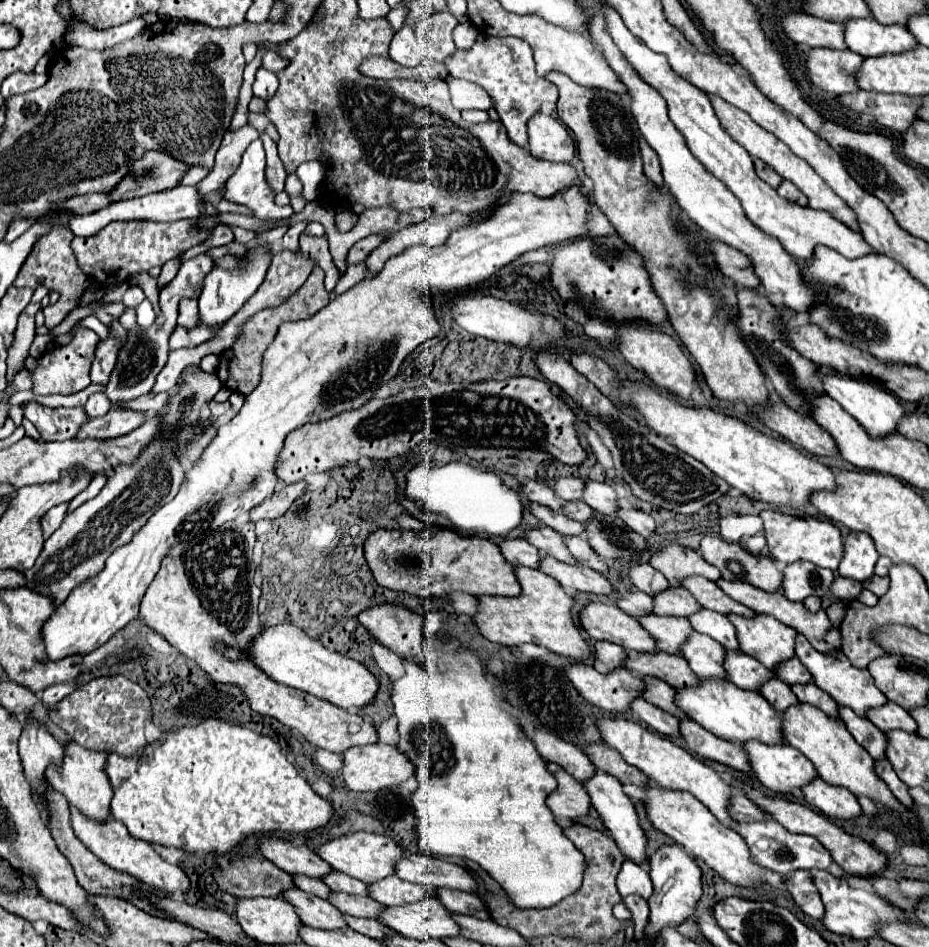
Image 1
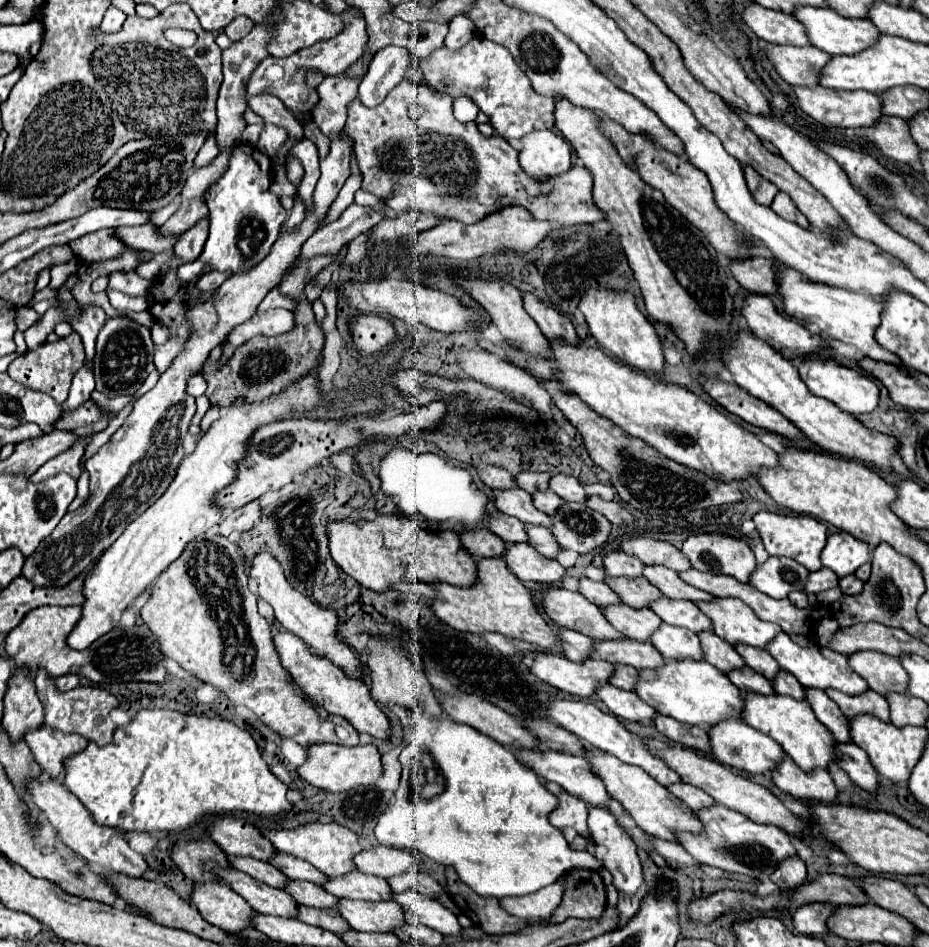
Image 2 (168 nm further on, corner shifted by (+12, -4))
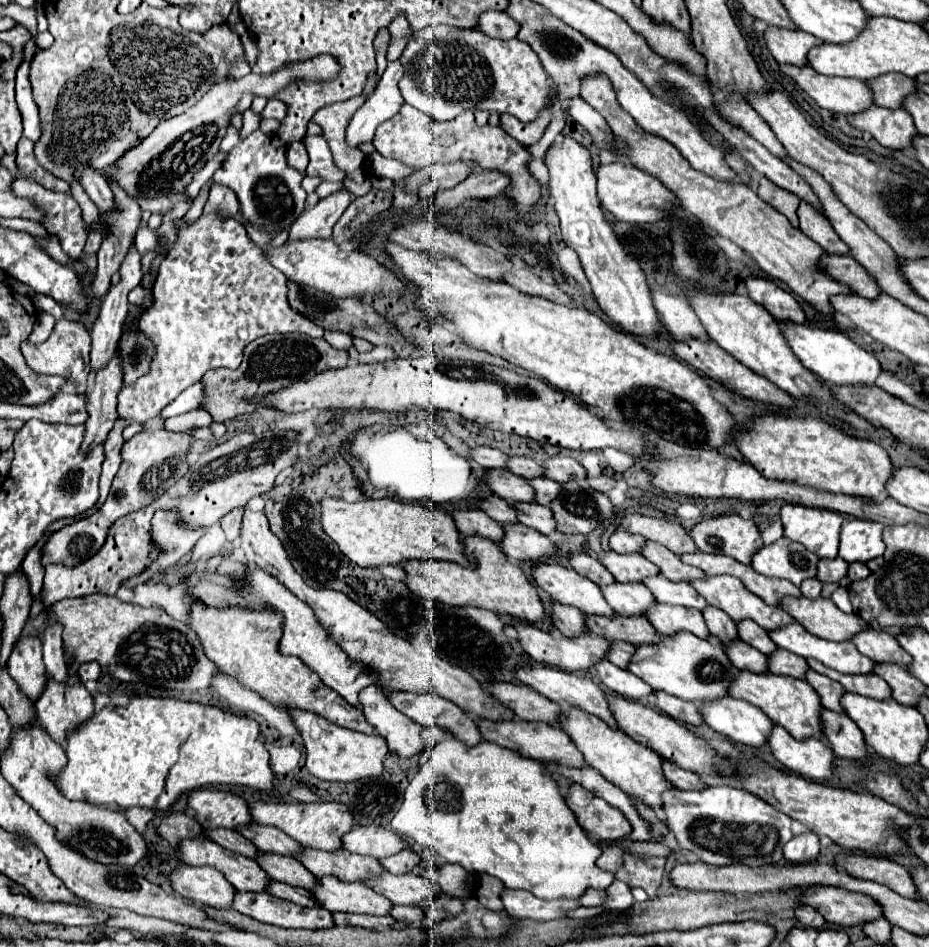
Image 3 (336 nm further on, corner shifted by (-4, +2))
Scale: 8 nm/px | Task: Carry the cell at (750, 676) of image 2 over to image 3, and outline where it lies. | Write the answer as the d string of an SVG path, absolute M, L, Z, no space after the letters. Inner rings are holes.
M742 639L732 641L728 647L724 645L724 651L728 653L728 659L736 669L748 669L748 671L754 671L754 673L768 671L766 655L760 653L758 649L754 649L752 645L744 643Z

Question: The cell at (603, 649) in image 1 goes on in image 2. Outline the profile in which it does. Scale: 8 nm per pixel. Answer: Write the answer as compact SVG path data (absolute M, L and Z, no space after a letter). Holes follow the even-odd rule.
M560 629L560 639L562 639L564 655L570 661L582 663L594 655L594 641L582 633L576 633L570 629Z

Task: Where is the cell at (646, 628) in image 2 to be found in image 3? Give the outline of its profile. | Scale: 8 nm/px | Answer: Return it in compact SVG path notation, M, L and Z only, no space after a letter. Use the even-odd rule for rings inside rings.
M612 583L600 587L604 599L618 615L646 615L646 609L656 601L644 583Z

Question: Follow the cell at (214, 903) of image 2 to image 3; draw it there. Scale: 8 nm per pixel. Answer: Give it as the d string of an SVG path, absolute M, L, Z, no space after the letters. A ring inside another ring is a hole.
M180 865L168 875L168 881L178 895L192 899L194 903L214 909L224 909L232 905L234 887L214 867Z

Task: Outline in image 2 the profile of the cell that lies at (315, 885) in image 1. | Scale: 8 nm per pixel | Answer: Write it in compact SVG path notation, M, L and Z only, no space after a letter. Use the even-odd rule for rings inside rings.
M228 857L228 861L232 861L232 867L240 869L240 871L248 873L250 877L254 877L254 879L258 879L262 883L268 883L272 887L284 889L286 883L288 883L288 877L270 863L256 861L256 859L244 859L244 857Z

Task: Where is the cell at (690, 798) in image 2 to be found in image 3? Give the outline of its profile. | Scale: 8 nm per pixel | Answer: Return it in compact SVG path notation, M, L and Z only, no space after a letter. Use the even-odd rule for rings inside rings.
M662 761L662 773L664 773L666 781L670 781L678 789L698 791L700 787L704 787L704 783L698 779L698 775L694 771L686 771L686 769L670 763L670 761Z

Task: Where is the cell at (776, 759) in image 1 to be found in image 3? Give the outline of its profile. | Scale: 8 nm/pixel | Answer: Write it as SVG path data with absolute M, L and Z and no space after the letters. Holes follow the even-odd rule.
M730 695L702 703L700 713L714 731L744 745L764 745L772 729L772 721L758 707Z

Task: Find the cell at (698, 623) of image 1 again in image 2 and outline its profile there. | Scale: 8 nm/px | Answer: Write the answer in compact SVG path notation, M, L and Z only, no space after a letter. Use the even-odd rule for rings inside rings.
M662 597L650 607L668 625L684 627L690 629L692 633L712 631L712 621L708 621L708 617L692 601L672 601L668 597Z

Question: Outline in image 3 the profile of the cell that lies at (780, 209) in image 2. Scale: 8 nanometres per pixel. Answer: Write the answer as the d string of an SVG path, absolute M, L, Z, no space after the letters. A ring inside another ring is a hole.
M800 203L798 207L798 217L800 217L800 229L804 235L808 235L810 239L814 239L820 247L824 247L826 253L830 255L848 255L850 249L844 241L840 241L840 237L836 235L836 231L832 229L830 221L820 215L816 209L808 207L808 203Z

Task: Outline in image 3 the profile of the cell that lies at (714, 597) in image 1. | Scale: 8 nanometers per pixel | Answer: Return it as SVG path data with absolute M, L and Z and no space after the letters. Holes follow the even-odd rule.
M646 541L642 551L640 551L646 559L650 559L664 577L672 579L672 581L690 581L690 579L698 579L704 577L704 573L698 567L686 565L680 561L678 555L674 555L670 549L666 549L660 543L654 541Z

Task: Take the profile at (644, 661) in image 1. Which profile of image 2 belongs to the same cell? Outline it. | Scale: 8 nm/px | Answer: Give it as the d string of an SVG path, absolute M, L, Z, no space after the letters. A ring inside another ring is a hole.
M598 641L594 651L600 659L616 665L630 665L636 669L658 669L664 665L664 657L654 649L654 645L640 645L638 641Z

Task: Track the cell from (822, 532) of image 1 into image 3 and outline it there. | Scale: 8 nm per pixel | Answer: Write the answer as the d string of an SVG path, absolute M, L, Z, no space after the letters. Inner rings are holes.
M786 503L780 517L784 523L784 535L788 539L802 543L818 557L832 559L838 555L838 537L844 519L836 511Z

